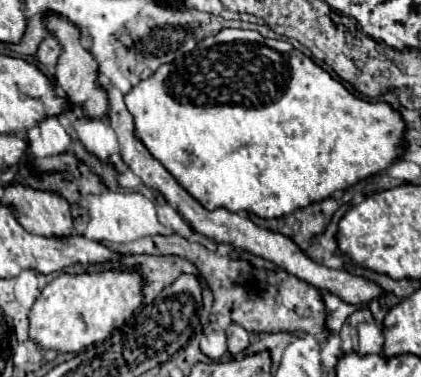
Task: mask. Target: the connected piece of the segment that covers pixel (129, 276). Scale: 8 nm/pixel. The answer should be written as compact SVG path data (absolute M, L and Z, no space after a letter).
M101 270L101 272L83 272L83 274L61 274L61 276L57 276L53 282L49 282L45 288L43 288L43 292L39 294L39 298L35 300L35 304L33 304L33 308L31 308L31 316L29 316L29 320L31 320L31 338L43 348L43 350L49 350L49 348L53 348L53 350L57 350L57 352L81 352L81 350L85 350L87 346L93 346L93 344L97 344L97 342L103 342L115 328L119 328L125 320L129 320L131 318L131 314L141 306L141 302L143 302L143 286L145 286L145 282L141 282L141 274L137 274L137 270Z

